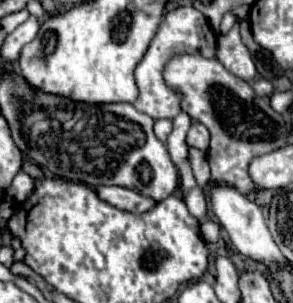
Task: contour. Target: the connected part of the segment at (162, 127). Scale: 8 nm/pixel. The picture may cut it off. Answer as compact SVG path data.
M156 120L156 124L154 124L154 134L156 134L156 138L158 138L160 142L166 142L170 130L172 130L172 122L170 122L170 120Z

